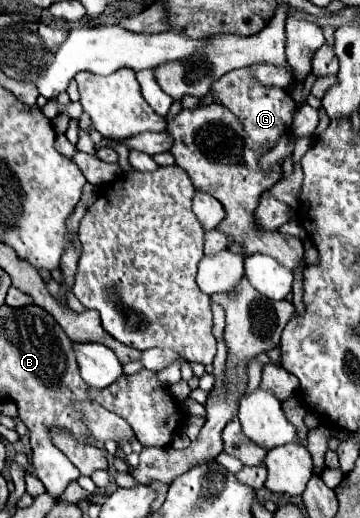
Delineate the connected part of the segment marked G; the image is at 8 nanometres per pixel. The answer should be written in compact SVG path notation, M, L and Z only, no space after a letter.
M238 68L238 70L232 70L230 74L224 74L218 82L214 82L214 86L210 88L210 94L206 94L206 98L186 96L180 102L182 102L182 108L196 108L196 106L204 104L208 98L226 106L238 118L238 122L242 122L246 134L256 144L260 144L264 150L274 148L278 144L280 136L290 132L292 116L296 112L296 102L290 98L290 94L286 90L270 90L266 86L258 86L258 82L254 82L254 78L250 78L250 68Z

